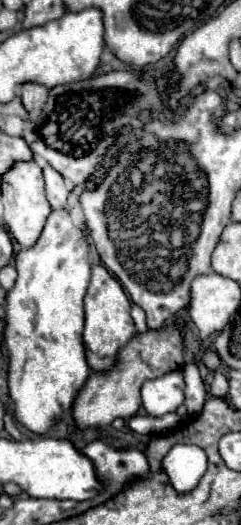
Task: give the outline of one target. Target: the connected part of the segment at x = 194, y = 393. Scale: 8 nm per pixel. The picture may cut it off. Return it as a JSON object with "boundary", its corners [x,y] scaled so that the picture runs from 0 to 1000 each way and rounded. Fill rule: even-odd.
{"boundary":[[[776,693],[759,701],[768,739],[763,749],[772,752],[772,777],[780,785],[805,792],[805,789],[830,789],[838,773],[846,773],[846,762],[855,762],[855,739],[838,731],[838,720],[830,720],[830,705],[822,693]]]}

